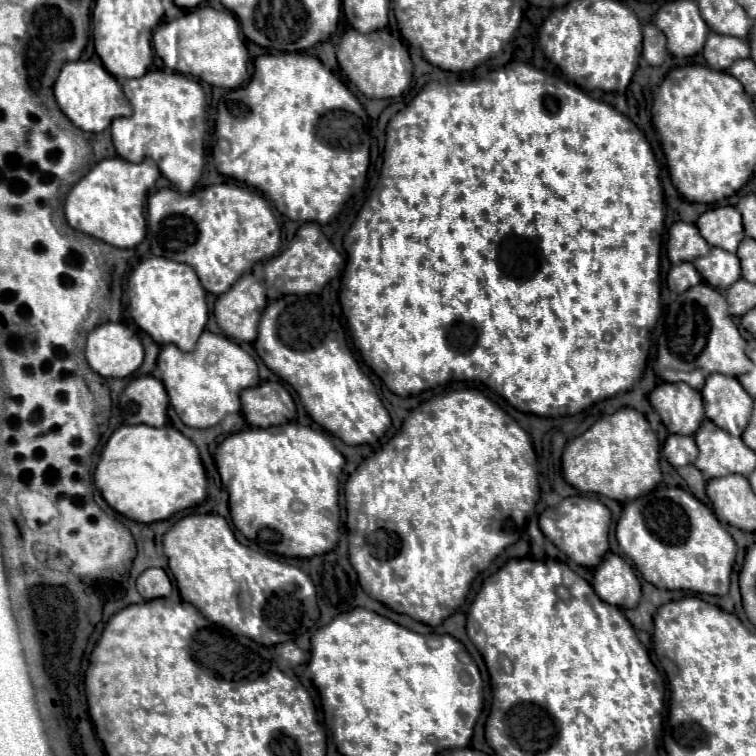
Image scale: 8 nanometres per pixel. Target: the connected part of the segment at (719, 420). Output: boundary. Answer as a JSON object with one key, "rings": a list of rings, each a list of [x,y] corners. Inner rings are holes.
{"rings":[[[713,374],[707,378],[701,396],[709,420],[733,436],[743,434],[753,410],[753,398],[737,378]]]}

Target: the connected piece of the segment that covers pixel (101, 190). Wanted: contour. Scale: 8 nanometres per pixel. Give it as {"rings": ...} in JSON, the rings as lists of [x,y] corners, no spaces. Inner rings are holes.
{"rings":[[[119,156],[101,160],[75,184],[75,188],[71,188],[65,200],[65,218],[69,226],[111,246],[135,248],[145,238],[147,222],[143,216],[143,206],[147,200],[147,192],[151,186],[155,186],[159,174],[161,172],[157,164],[149,158],[141,162],[129,162]]]}

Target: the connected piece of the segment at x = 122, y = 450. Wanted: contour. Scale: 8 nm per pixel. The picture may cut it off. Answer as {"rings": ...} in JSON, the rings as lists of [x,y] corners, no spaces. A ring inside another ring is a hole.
{"rings":[[[147,424],[119,426],[101,452],[95,486],[113,510],[143,524],[167,520],[175,512],[201,504],[207,496],[207,476],[199,450],[171,424],[163,428]]]}

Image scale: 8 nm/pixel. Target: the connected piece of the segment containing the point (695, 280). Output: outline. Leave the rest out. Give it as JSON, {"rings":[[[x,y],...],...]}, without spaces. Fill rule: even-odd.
{"rings":[[[691,262],[673,266],[667,274],[667,286],[669,286],[669,290],[673,290],[677,294],[689,290],[691,286],[697,286],[699,282],[701,282],[701,276],[699,276],[697,268],[693,268]]]}

